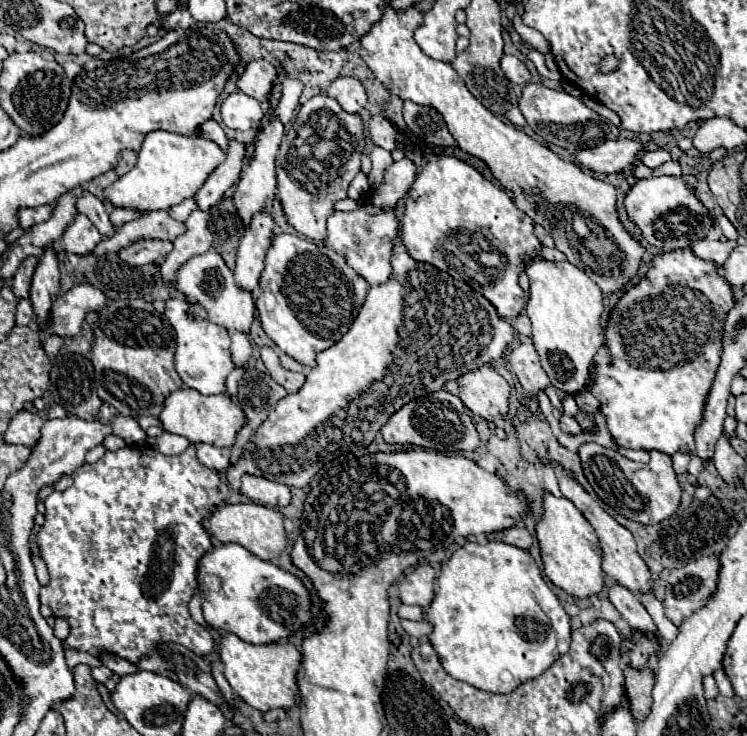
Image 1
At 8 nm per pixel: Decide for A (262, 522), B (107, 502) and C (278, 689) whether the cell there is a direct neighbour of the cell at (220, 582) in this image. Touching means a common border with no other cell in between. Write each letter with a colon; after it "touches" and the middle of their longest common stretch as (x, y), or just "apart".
A: touches (248, 550)
B: touches (198, 569)
C: touches (253, 643)

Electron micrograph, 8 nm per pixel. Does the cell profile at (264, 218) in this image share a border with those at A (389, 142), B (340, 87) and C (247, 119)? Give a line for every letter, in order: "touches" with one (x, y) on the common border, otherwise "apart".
A: apart
B: apart
C: apart

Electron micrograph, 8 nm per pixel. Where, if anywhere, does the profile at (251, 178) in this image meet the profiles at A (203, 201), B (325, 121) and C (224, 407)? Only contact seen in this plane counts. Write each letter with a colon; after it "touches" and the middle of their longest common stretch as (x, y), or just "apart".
A: touches (239, 174)
B: touches (274, 161)
C: apart

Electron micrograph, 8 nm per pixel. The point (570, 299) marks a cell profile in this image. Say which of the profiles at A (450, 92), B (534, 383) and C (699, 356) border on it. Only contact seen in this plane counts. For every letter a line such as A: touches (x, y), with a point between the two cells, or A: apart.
A: touches (587, 275)
B: touches (540, 361)
C: touches (599, 348)

